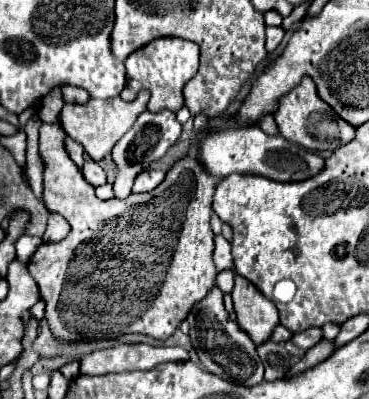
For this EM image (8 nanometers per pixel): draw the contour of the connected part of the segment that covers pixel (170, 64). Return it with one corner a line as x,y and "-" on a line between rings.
157,38
143,48
135,50
127,60
127,84
121,92
123,100
135,100
139,90
149,90
151,100
147,108
151,112
171,110
177,112
183,108
183,86
197,74
199,68
199,46
183,38

